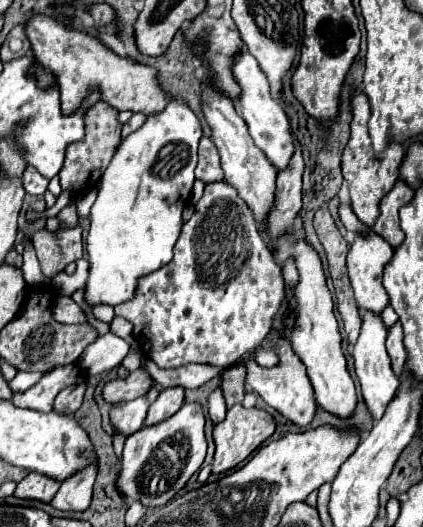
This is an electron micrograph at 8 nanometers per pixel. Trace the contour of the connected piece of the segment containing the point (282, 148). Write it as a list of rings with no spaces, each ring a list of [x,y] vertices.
[[[244,50],[236,56],[236,62],[234,62],[234,78],[238,80],[240,88],[242,88],[242,96],[240,96],[240,114],[244,118],[244,122],[248,124],[248,130],[250,130],[250,136],[254,140],[254,144],[266,154],[266,158],[272,162],[272,166],[282,172],[288,168],[290,164],[290,158],[294,156],[294,140],[292,140],[292,134],[290,134],[290,124],[288,124],[288,118],[284,114],[284,110],[280,108],[278,102],[274,102],[272,94],[270,94],[270,84],[264,76],[264,72],[260,70],[256,58]]]

